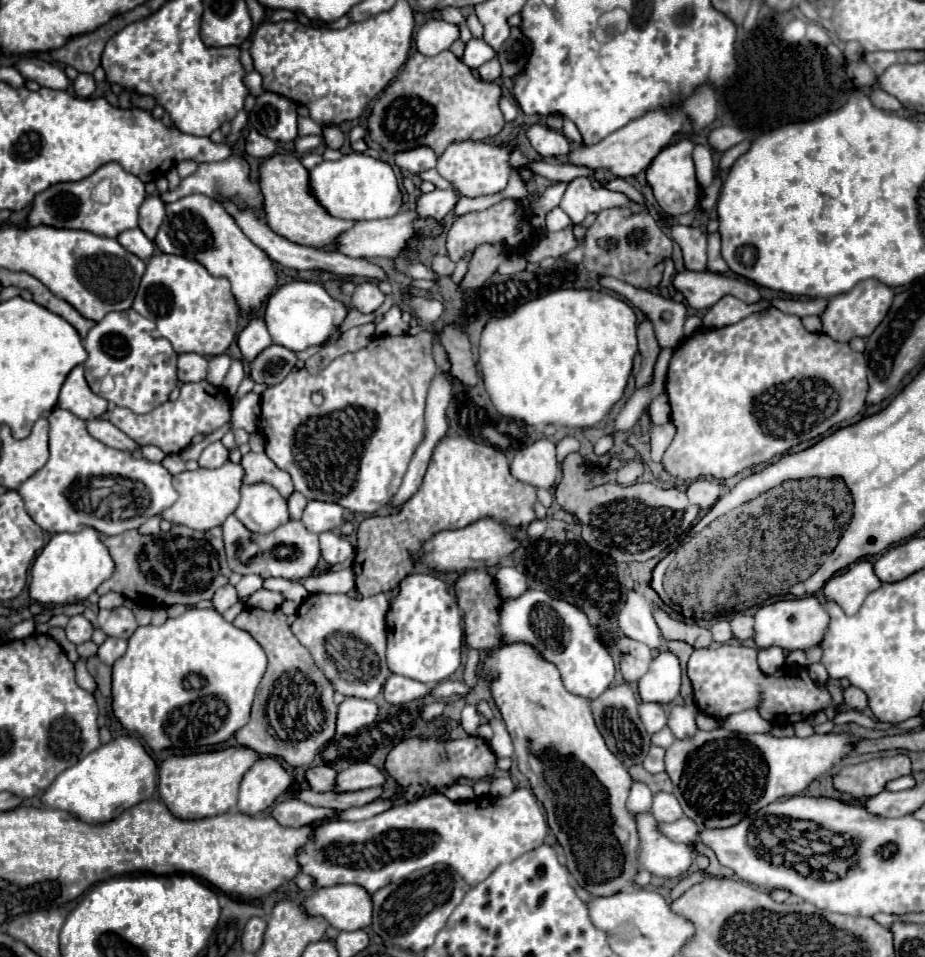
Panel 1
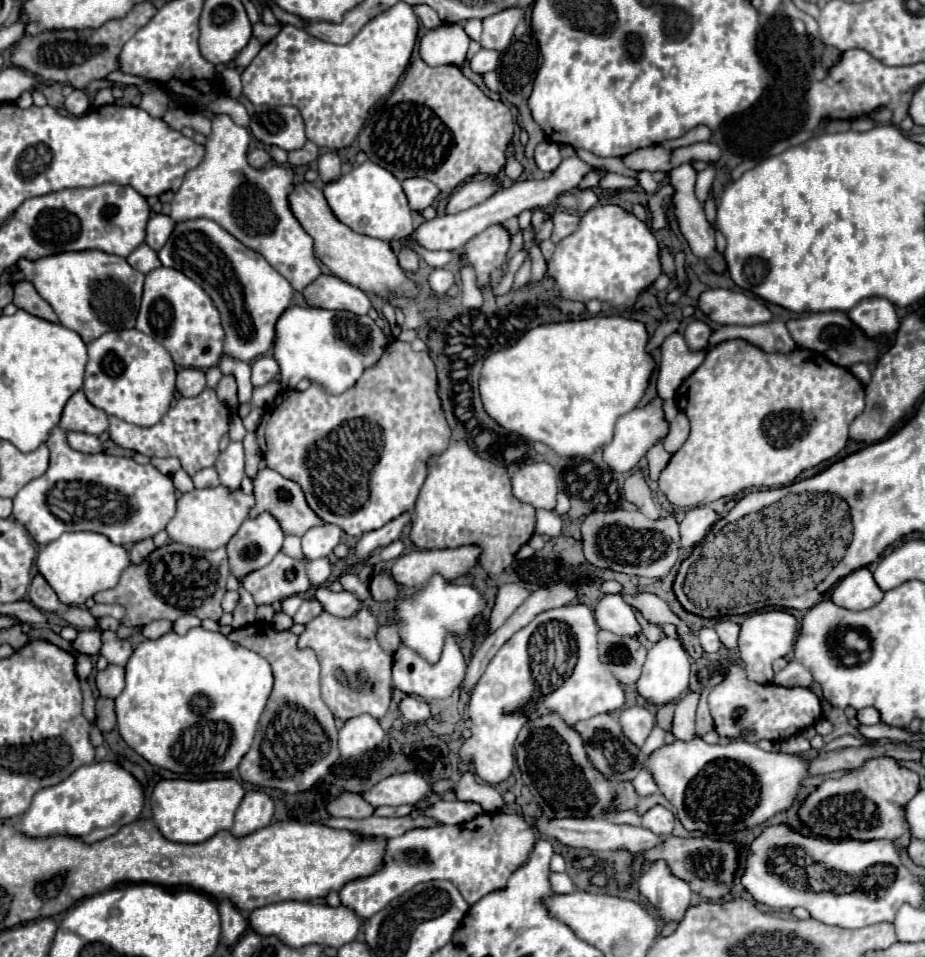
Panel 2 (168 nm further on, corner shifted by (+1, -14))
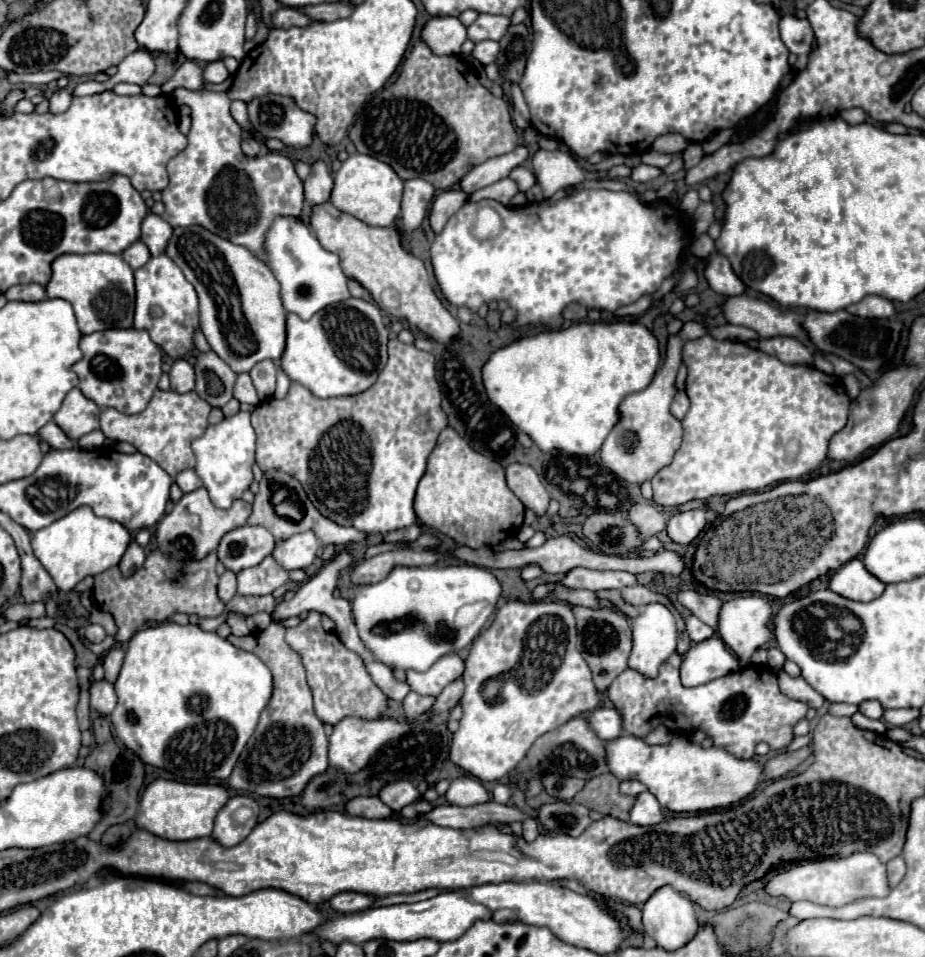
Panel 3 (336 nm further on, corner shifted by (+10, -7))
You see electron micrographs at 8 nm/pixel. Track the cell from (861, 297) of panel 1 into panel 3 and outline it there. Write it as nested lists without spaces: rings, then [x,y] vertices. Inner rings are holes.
[[[866,295],[862,301],[846,307],[846,311],[852,311],[852,315],[860,317],[890,317],[894,313],[894,305],[890,299],[884,299],[880,295]]]

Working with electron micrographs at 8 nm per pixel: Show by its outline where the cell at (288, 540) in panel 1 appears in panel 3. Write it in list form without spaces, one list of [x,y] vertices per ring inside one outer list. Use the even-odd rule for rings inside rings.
[[[268,555],[260,565],[238,573],[238,595],[268,595],[290,583],[290,573]]]

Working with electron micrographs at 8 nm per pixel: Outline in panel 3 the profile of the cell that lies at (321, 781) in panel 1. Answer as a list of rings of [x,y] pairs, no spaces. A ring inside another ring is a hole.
[[[354,797],[346,801],[346,813],[366,819],[386,819],[392,815],[392,809],[380,803],[380,797]]]

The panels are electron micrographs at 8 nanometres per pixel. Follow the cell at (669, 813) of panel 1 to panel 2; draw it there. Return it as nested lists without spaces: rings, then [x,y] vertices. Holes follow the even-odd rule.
[[[653,806],[643,814],[643,828],[651,830],[653,834],[669,836],[673,832],[675,816],[665,806]]]

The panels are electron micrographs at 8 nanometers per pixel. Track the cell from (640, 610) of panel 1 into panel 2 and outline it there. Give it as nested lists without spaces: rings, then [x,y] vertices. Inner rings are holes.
[[[611,594],[611,596],[603,596],[601,602],[597,602],[597,606],[593,608],[595,612],[595,620],[599,624],[599,628],[615,632],[615,634],[627,634],[627,636],[639,636],[641,626],[631,610],[631,606],[619,596],[619,594]]]

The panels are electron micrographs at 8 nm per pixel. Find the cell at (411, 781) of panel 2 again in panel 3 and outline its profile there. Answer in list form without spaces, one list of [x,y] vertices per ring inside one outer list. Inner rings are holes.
[[[400,779],[400,781],[392,781],[392,783],[386,783],[378,797],[394,811],[398,811],[400,807],[408,805],[408,803],[414,803],[420,799],[420,791],[408,781],[408,779]]]

